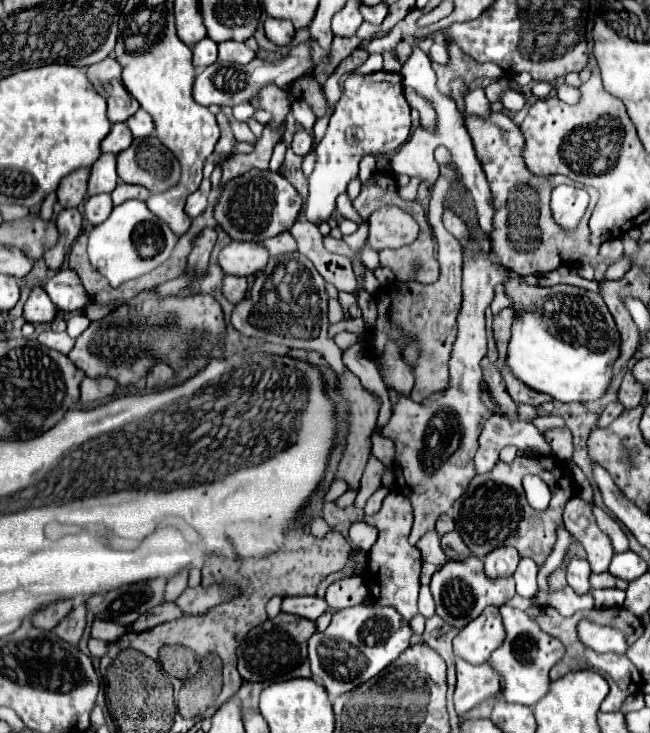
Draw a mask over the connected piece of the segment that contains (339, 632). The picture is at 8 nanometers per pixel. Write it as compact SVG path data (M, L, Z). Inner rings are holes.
M357 604L339 610L333 614L325 632L315 632L309 638L311 672L323 682L329 698L337 698L387 668L411 646L411 636L413 630L409 622L405 622L393 606Z

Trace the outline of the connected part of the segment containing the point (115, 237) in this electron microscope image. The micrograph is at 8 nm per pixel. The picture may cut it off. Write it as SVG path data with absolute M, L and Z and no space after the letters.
M129 200L115 206L111 216L91 230L87 252L91 264L109 280L109 284L119 286L161 266L169 258L175 242L177 236L145 206L145 202Z

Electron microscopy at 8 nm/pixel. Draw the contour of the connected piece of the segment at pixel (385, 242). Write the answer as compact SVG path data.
M395 206L373 212L369 224L369 242L375 250L401 248L405 244L411 244L419 234L417 222L407 212Z

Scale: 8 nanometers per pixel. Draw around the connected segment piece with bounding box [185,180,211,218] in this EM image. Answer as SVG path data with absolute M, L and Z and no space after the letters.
M203 180L199 190L193 192L189 198L187 198L187 206L185 206L185 212L195 218L199 216L205 208L207 208L207 202L209 202L209 190L211 190L211 182L209 180Z

